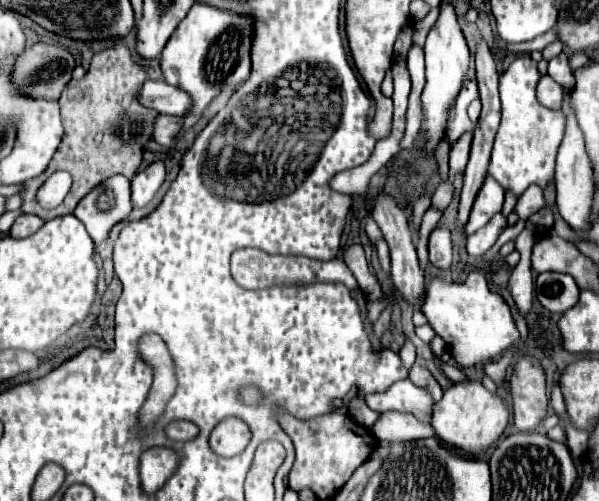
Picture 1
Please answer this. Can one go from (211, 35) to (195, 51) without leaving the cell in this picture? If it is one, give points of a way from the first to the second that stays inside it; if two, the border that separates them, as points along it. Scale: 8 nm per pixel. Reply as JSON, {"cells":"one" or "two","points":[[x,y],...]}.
{"cells":"one","points":[[198,39]]}

